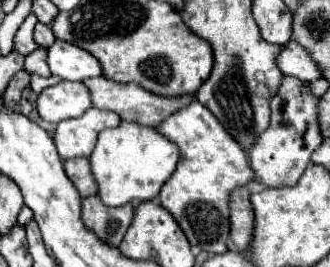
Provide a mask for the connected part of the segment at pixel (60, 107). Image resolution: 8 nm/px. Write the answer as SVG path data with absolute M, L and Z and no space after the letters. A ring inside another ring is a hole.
M61 80L59 84L45 88L37 100L37 112L41 118L53 124L59 124L67 118L77 118L87 108L91 108L91 102L89 90L85 90L83 82Z

